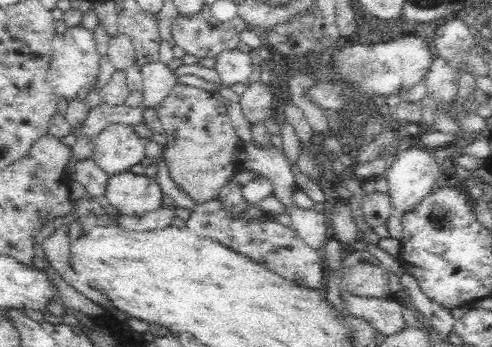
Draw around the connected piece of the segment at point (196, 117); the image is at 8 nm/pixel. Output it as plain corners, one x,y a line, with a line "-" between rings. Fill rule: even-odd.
177,83
171,87
171,92
154,109
166,132
167,143
163,147
163,158
167,162
170,176
197,203
216,199
220,189
228,184
236,174
234,168
235,154
242,147
241,138
236,135
236,129
227,114
227,103
208,94
204,90

